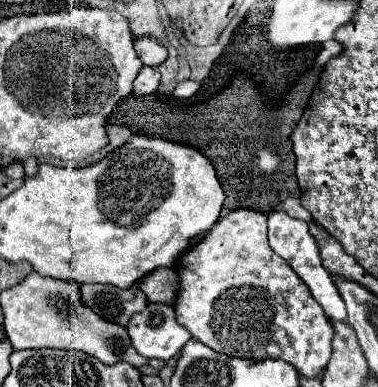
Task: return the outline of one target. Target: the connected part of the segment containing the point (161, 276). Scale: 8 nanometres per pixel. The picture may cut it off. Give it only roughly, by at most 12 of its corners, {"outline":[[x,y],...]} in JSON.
{"outline":[[156,269],[138,287],[152,303],[174,303],[178,275]]}

